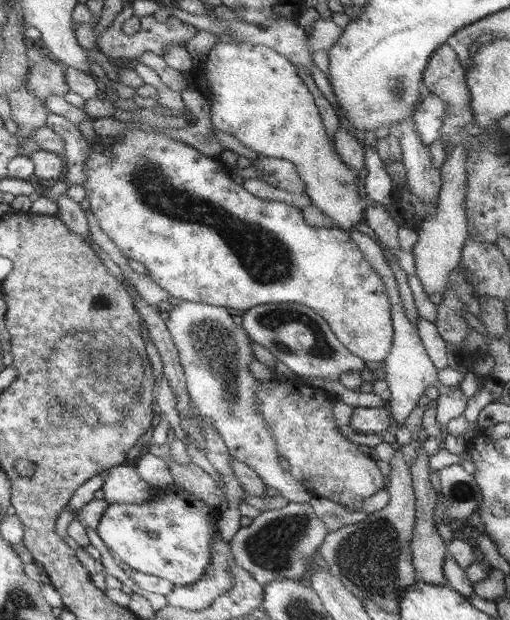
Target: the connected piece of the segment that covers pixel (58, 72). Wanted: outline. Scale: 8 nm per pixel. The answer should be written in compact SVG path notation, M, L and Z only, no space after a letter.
M54 57L42 59L26 76L26 86L32 96L46 101L50 94L64 97L70 90L64 80L64 65Z

